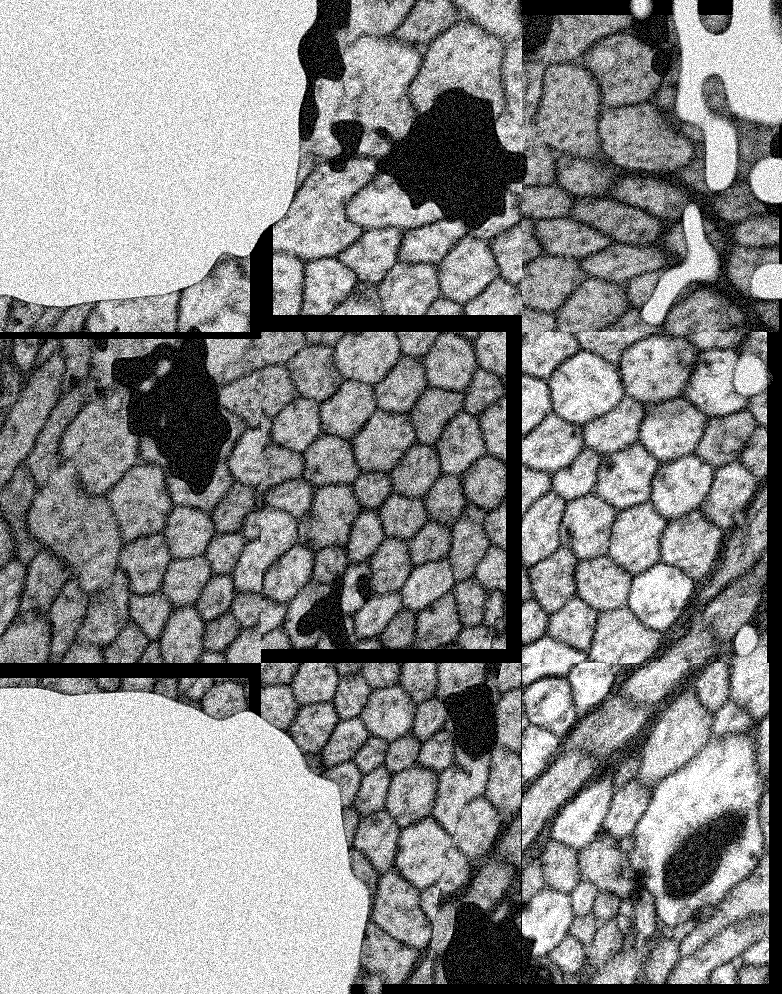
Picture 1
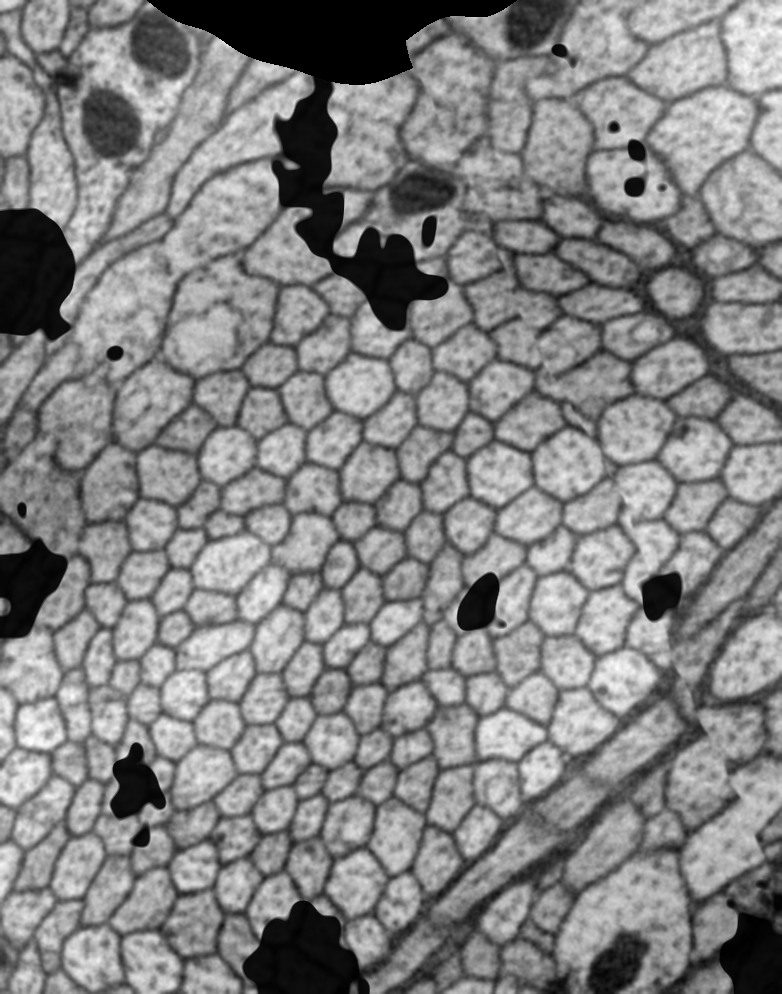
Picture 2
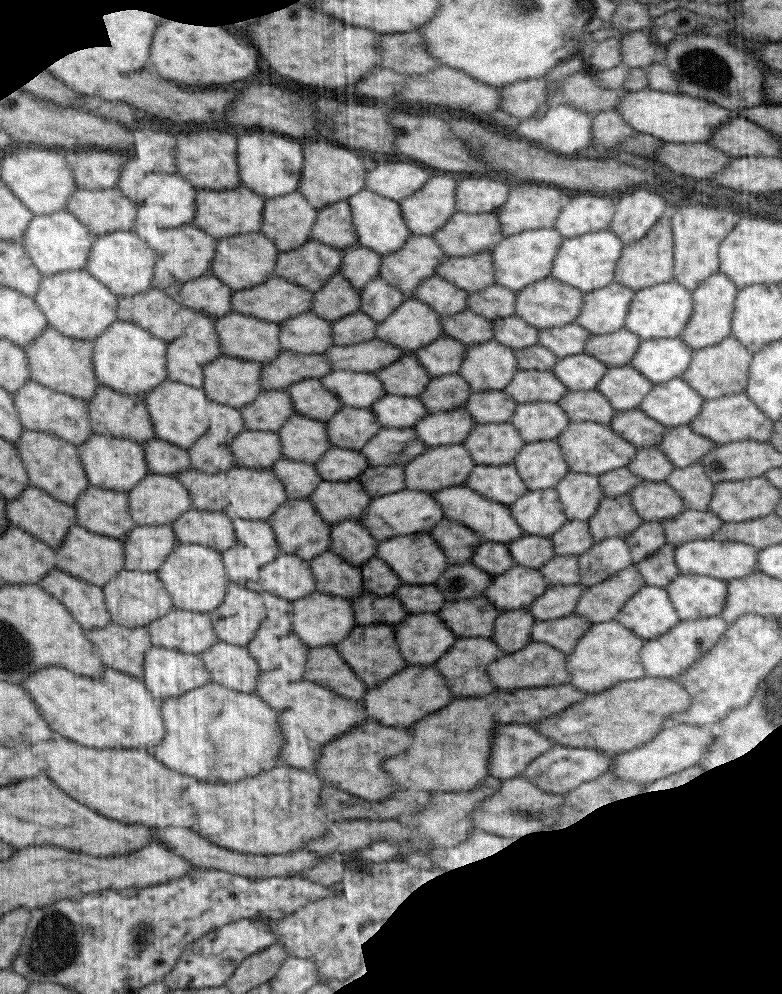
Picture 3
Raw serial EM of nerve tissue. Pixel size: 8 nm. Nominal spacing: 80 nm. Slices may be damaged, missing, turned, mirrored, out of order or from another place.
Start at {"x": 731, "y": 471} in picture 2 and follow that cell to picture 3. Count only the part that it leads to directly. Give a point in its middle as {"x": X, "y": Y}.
{"x": 42, "y": 179}

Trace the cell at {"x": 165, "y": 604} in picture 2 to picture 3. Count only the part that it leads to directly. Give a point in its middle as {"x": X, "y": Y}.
{"x": 464, "y": 581}

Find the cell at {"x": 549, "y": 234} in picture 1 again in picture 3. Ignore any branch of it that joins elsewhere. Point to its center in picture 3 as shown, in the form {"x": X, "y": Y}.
{"x": 8, "y": 473}

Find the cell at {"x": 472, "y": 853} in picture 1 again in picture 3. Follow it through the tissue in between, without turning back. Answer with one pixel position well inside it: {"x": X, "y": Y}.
{"x": 580, "y": 214}

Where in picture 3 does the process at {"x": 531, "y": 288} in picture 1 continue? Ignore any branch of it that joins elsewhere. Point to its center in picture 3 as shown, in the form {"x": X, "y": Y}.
{"x": 52, "y": 464}

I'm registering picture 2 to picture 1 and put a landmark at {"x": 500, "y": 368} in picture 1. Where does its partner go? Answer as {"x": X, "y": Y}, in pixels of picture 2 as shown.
{"x": 483, "y": 414}

